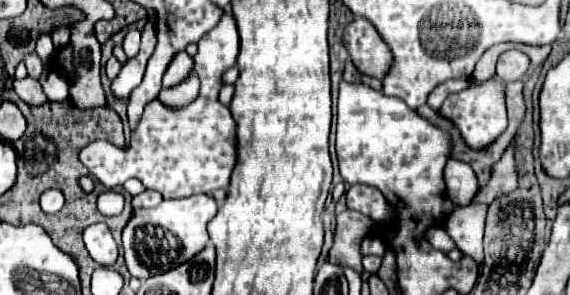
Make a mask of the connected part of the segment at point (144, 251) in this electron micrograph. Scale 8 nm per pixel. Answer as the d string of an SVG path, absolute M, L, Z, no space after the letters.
M191 195L189 199L163 201L153 209L137 209L123 229L125 263L133 277L149 279L157 273L169 271L193 255L197 255L209 241L207 223L217 213L217 201L211 195Z

